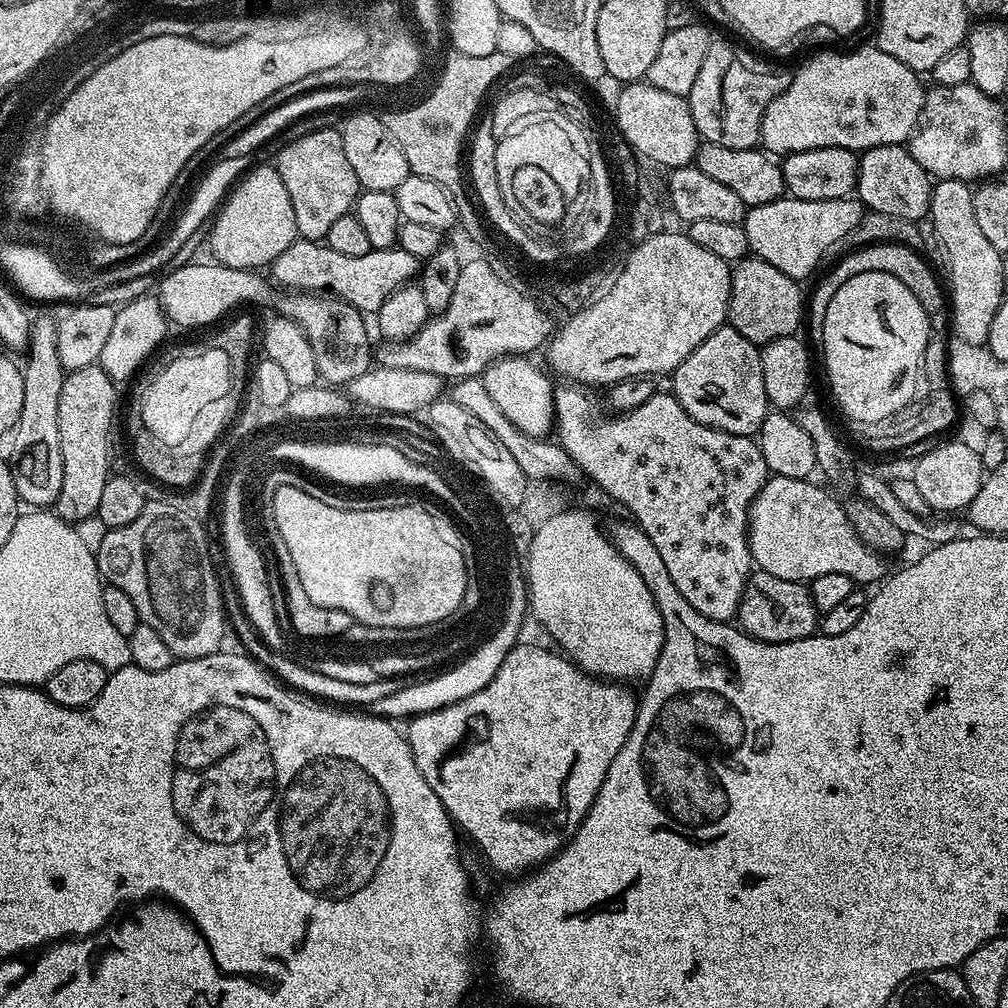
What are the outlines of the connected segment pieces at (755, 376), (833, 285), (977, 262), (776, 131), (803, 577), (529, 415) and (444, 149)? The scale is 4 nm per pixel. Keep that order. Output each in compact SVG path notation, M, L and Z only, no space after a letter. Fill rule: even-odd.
M722 326L702 346L689 354L671 373L671 395L699 424L729 432L731 436L755 437L770 411L762 378L760 348L731 326Z
M868 244L865 248L856 248L853 252L848 252L820 281L816 284L812 296L810 292L811 303L807 305L806 316L816 330L823 329L824 319L826 318L826 310L828 303L834 298L836 291L850 278L854 278L863 272L885 272L894 278L898 278L898 282L902 282L902 286L906 286L906 290L910 290L910 294L914 294L914 298L918 298L920 305L928 311L929 317L936 318L940 311L946 308L946 292L936 281L936 276L932 273L933 265L919 251L915 252L912 248L907 248L904 244Z
M937 179L932 189L930 223L942 242L944 260L948 264L952 332L956 338L965 339L969 344L984 346L988 342L991 323L1006 295L1006 273L1003 270L1004 256L990 244L978 226L973 193L965 181Z
M879 46L871 47L857 52L824 52L795 69L787 90L766 106L760 127L763 147L772 154L787 154L819 148L867 150L888 144L903 145L920 123L926 88L920 85L921 77L898 62L898 58L890 58Z
M772 476L753 500L748 517L748 547L752 550L755 567L761 573L778 580L811 582L820 576L837 572L849 576L857 585L883 581L886 576L879 555L856 537L856 531L848 520L845 505L840 505L831 491L823 492L818 485L808 480L795 480L785 476Z
M509 355L489 365L482 373L482 379L495 406L502 410L523 435L543 440L554 432L556 407L552 401L554 386L531 364L527 355Z
M489 50L483 56L469 54L464 60L452 60L452 64L448 64L448 76L444 76L444 84L440 84L440 92L436 92L436 96L432 96L424 108L404 112L404 116L392 116L392 120L388 120L386 130L390 130L398 146L402 146L402 154L406 154L411 175L438 182L453 198L463 194L464 188L460 185L462 153L473 127L472 119L488 87L513 64L509 56L495 50Z

